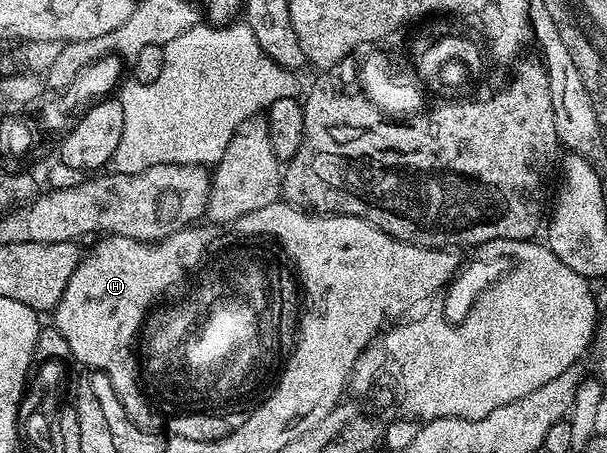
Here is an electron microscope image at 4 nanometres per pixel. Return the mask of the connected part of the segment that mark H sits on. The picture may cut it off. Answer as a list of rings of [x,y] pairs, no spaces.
[[[109,234],[98,239],[99,243],[91,251],[84,253],[79,259],[79,267],[69,276],[69,284],[61,296],[53,311],[53,325],[61,336],[69,343],[69,352],[74,361],[88,366],[88,371],[103,371],[108,374],[113,382],[116,392],[123,401],[131,404],[138,399],[135,388],[131,359],[131,339],[142,317],[143,306],[147,301],[147,287],[145,288],[145,276],[143,274],[143,258],[145,252],[132,243],[130,238],[120,234]]]

